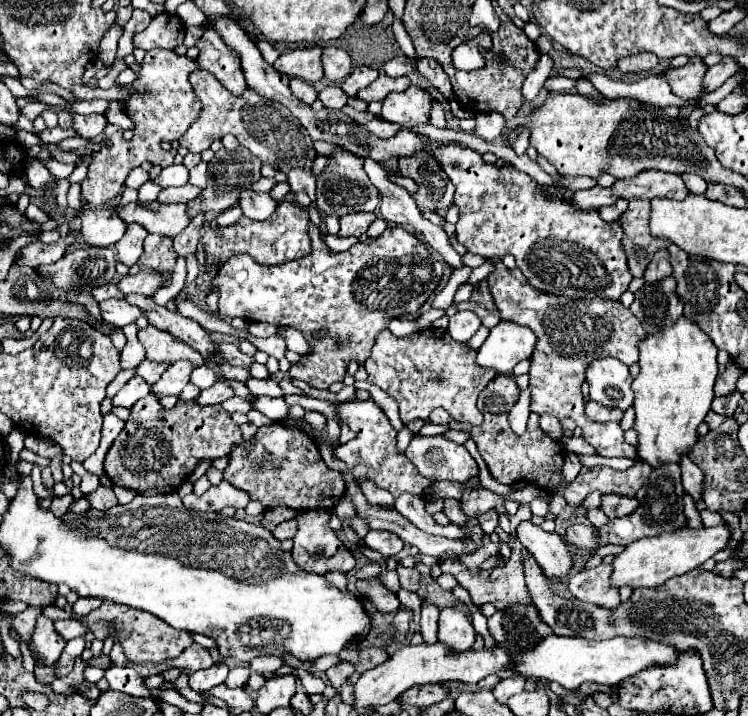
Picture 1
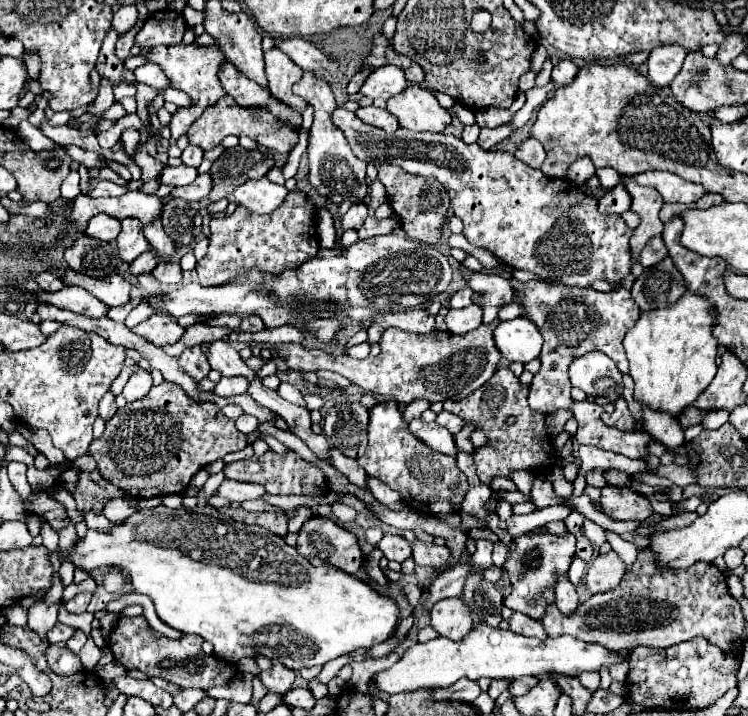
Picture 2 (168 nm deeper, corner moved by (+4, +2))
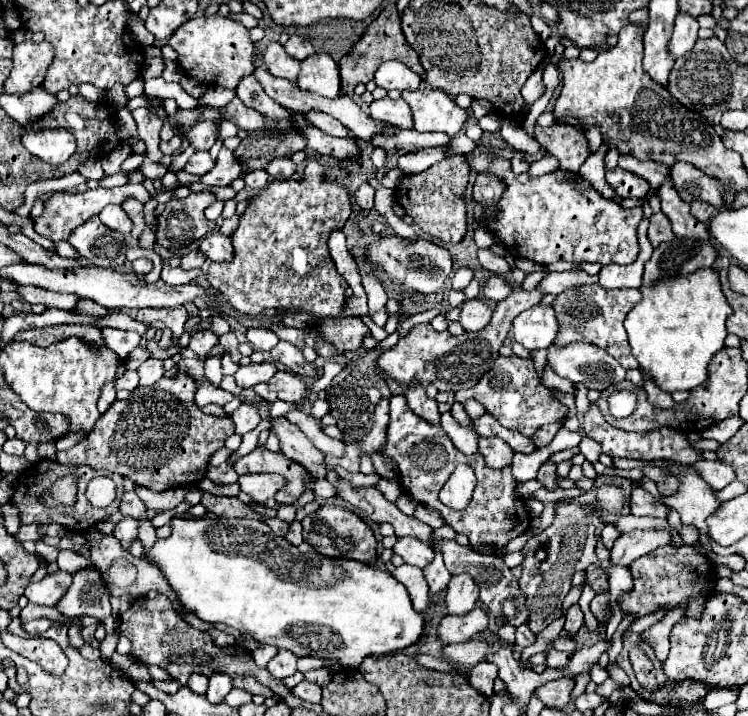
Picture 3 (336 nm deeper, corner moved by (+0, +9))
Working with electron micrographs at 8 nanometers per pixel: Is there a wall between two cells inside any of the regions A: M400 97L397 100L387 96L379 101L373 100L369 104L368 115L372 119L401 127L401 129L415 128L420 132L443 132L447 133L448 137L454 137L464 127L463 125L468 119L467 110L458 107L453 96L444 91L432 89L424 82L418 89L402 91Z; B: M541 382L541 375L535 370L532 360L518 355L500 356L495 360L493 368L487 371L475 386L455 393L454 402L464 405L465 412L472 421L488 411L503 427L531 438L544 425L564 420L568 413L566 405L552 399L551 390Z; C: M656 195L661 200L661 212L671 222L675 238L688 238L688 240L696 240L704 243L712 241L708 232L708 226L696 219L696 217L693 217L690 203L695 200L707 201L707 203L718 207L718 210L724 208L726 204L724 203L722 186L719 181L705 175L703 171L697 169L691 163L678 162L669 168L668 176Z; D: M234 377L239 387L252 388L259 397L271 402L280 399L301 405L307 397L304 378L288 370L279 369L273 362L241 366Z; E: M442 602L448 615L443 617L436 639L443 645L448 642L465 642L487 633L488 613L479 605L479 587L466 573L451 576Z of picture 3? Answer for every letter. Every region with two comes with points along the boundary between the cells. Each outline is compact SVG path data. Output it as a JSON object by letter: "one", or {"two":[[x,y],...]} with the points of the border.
{"A":{"two":[[401,97],[411,111],[413,127]]},"B":{"two":[[464,404],[469,398],[473,398],[487,410]]},"C":{"two":[[669,175],[674,190],[683,200],[689,203]]},"D":{"two":[[279,369],[268,379],[259,382],[252,388]]},"E":{"two":[[478,605],[465,614],[448,615]]}}

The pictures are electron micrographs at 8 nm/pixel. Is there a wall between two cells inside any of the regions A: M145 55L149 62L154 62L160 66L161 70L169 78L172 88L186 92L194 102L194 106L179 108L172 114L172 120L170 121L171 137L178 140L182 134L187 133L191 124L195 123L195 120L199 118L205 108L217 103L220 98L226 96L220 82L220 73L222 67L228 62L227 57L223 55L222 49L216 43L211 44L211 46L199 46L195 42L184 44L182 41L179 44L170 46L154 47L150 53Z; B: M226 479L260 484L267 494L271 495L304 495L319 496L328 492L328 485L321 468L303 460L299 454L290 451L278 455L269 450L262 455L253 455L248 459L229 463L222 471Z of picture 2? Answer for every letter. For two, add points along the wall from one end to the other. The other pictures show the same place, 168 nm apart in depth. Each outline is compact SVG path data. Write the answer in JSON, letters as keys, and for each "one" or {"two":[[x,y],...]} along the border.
{"A":"one","B":"one"}

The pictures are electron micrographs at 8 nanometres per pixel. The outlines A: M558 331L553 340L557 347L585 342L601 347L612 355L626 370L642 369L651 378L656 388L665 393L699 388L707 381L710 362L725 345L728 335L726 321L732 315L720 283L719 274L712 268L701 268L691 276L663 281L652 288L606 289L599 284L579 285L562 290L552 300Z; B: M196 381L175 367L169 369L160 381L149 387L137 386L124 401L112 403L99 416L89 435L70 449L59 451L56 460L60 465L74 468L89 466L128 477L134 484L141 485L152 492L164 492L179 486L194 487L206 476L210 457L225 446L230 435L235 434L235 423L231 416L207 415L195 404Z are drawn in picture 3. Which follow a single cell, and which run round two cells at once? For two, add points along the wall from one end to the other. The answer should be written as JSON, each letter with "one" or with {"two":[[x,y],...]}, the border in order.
{"A":{"two":[[640,288],[641,298],[626,315],[623,322],[629,348],[639,367]]},"B":"one"}

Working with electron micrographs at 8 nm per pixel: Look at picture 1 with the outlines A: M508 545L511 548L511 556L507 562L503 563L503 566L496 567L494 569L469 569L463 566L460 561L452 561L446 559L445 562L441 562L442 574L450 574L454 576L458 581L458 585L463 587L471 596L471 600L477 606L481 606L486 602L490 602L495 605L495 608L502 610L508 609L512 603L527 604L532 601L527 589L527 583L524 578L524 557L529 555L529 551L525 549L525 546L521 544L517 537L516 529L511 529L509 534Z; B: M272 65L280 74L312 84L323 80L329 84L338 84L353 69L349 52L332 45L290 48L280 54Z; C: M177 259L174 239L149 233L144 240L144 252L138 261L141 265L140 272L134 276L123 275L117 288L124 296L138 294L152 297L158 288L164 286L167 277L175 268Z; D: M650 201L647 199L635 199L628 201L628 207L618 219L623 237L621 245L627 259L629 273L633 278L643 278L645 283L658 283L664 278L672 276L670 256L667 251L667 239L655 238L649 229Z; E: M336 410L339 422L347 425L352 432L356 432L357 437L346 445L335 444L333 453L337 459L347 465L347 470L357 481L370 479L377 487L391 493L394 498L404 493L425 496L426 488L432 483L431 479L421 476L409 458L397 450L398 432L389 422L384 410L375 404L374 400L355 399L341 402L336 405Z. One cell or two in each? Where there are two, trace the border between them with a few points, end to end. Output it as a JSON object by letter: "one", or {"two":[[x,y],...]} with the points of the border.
{"A":"one","B":{"two":[[322,46],[321,61],[324,79]]},"C":{"two":[[141,268],[159,271],[167,276]]},"D":{"two":[[666,249],[661,248],[652,256],[644,269],[642,277]]},"E":"one"}

